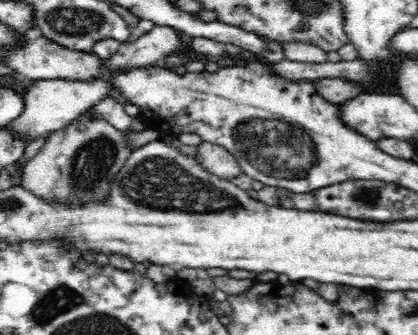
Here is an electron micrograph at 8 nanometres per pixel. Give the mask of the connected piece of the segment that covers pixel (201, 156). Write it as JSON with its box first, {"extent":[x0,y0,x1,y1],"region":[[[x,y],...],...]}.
{"extent":[196,141,244,180],"region":[[[204,141],[198,146],[196,157],[205,171],[229,180],[244,173],[239,162],[222,145]]]}

